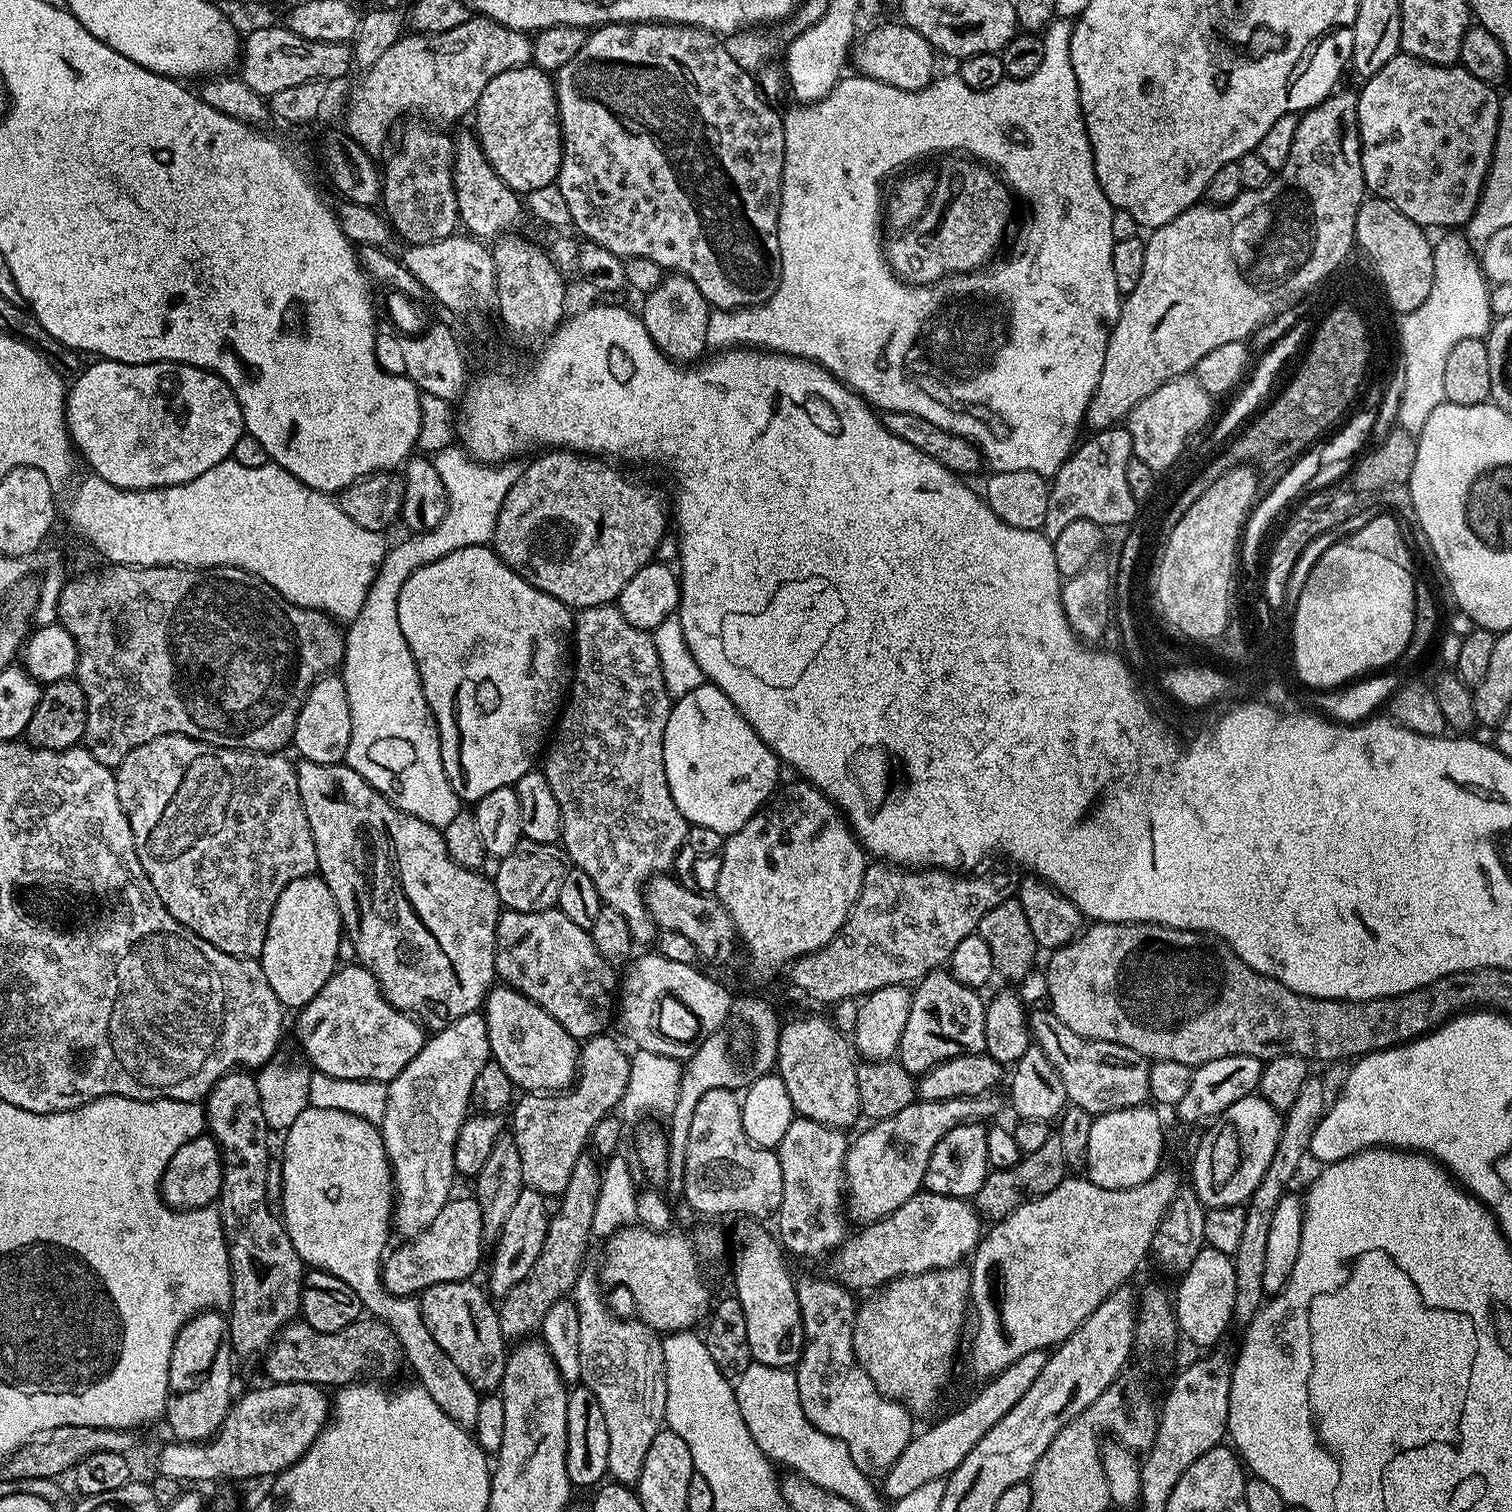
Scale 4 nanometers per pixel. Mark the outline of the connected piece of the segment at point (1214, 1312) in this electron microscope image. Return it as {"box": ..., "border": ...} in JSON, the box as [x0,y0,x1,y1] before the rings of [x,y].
{"box":[1174,1246,1237,1350],"border":[[[1204,1246],[1179,1280],[1176,1296],[1174,1292],[1177,1329],[1194,1345],[1204,1348],[1200,1350],[1211,1349],[1232,1322],[1234,1294],[1237,1293],[1235,1261],[1220,1250]]]}

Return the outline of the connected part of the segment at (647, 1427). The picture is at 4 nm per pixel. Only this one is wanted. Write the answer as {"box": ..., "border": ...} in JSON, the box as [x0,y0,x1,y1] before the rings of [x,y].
{"box":[570,1270,666,1486],"border":[[[588,1270],[581,1271],[576,1279],[576,1287],[570,1296],[578,1310],[578,1350],[580,1351],[580,1380],[598,1398],[602,1406],[602,1418],[606,1418],[606,1434],[610,1438],[608,1455],[608,1476],[615,1483],[635,1486],[640,1481],[642,1462],[646,1462],[646,1450],[654,1442],[654,1434],[665,1427],[666,1414],[666,1374],[663,1368],[663,1346],[661,1337],[653,1332],[639,1318],[623,1320],[608,1309],[604,1296],[600,1293],[601,1281]]]}

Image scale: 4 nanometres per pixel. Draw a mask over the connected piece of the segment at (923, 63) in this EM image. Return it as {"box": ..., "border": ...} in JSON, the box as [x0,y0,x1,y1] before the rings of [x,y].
{"box":[850,24,937,92],"border":[[[883,24],[865,31],[852,45],[850,60],[852,64],[856,63],[855,71],[861,76],[868,76],[871,80],[889,84],[898,90],[917,92],[927,88],[937,75],[936,49],[909,24]]]}

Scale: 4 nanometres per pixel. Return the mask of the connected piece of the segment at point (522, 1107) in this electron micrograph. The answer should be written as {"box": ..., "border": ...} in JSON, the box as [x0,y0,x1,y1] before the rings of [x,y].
{"box":[511,1034,631,1197],"border":[[[608,1034],[594,1036],[585,1041],[578,1054],[583,1068],[569,1090],[559,1093],[523,1093],[515,1101],[512,1111],[511,1135],[518,1146],[518,1152],[522,1157],[522,1164],[529,1168],[531,1187],[545,1193],[547,1197],[559,1197],[568,1186],[574,1164],[585,1153],[593,1128],[600,1119],[609,1115],[614,1109],[621,1105],[629,1080],[631,1057],[620,1048],[619,1044]]]}

